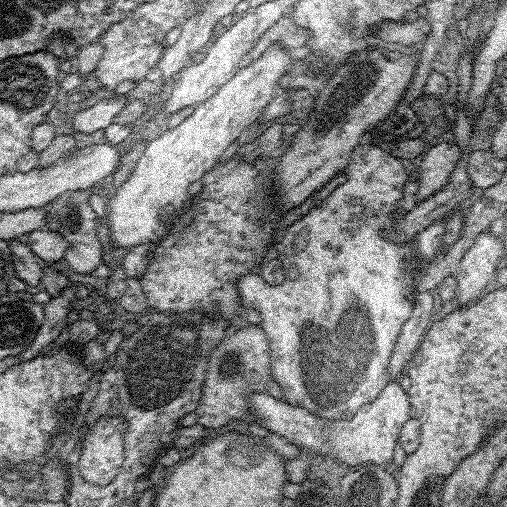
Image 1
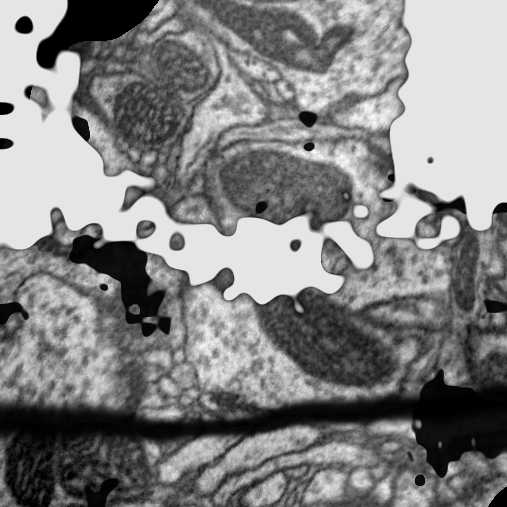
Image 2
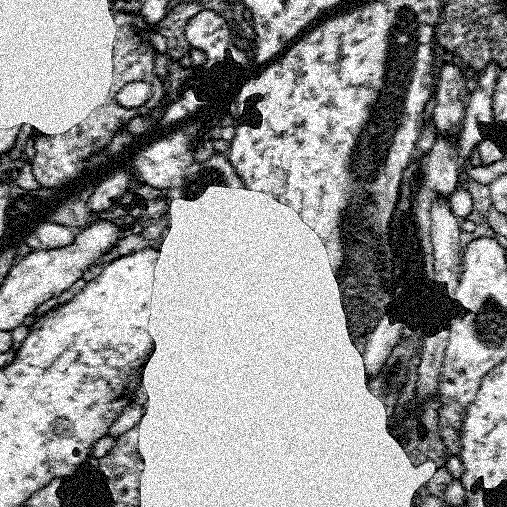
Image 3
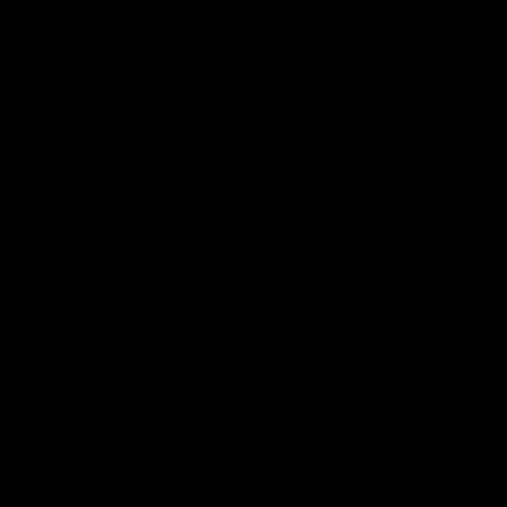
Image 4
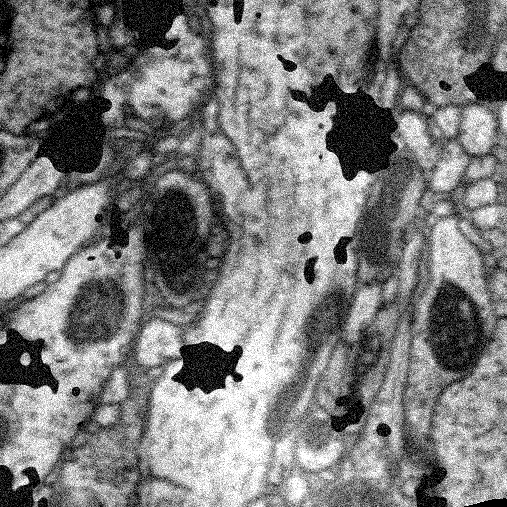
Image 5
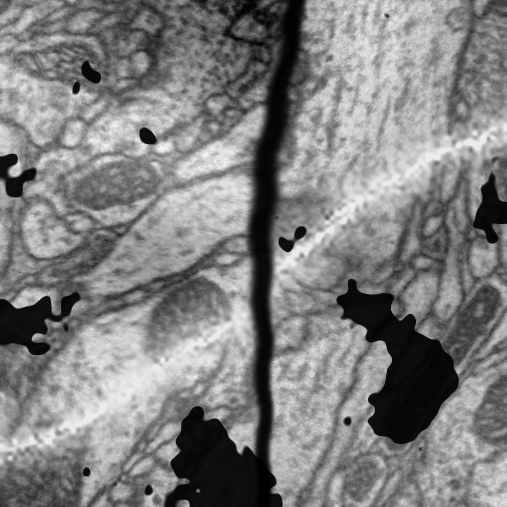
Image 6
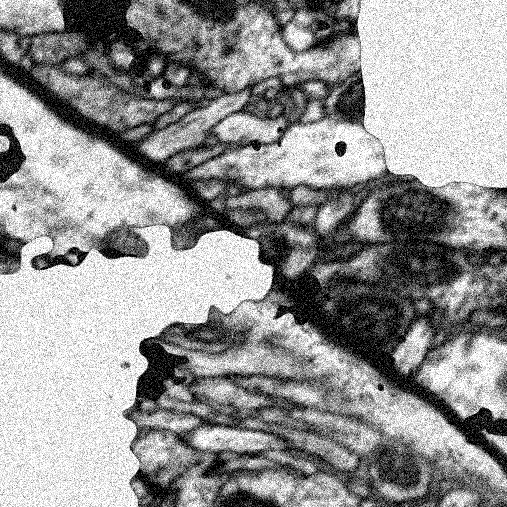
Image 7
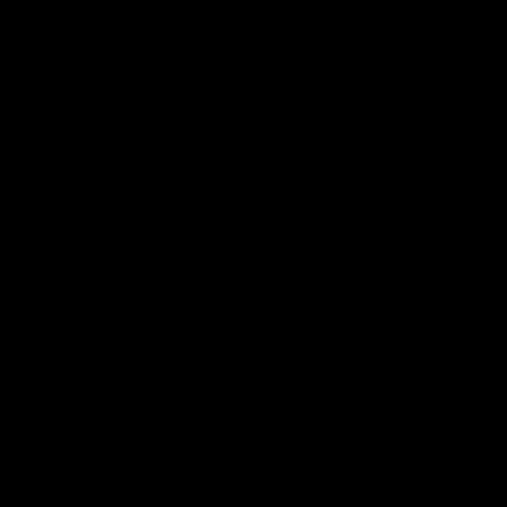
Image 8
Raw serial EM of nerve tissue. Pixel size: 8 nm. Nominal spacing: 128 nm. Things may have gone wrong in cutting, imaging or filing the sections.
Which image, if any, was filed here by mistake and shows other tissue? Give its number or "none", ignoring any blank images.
none

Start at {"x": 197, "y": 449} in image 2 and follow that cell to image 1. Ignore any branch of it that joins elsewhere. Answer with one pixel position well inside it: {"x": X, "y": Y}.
{"x": 3, "y": 225}

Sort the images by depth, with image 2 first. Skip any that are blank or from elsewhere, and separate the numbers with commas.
2, 1, 7, 6, 5, 3

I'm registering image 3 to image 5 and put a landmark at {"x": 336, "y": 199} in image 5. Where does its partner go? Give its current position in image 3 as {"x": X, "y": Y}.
{"x": 356, "y": 193}

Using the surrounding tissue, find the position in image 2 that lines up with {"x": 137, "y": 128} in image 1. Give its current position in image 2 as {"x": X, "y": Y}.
{"x": 298, "y": 441}

